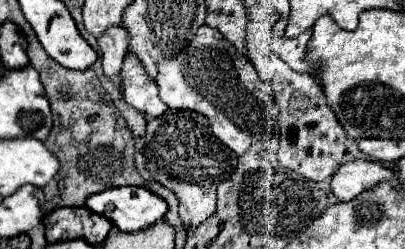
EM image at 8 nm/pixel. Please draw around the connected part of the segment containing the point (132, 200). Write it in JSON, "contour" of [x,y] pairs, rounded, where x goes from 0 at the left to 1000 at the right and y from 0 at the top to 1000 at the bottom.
{"contour":[[[299,747],[230,779],[215,819],[244,867],[274,884],[304,932],[343,932],[402,884],[412,811],[353,747]]]}

